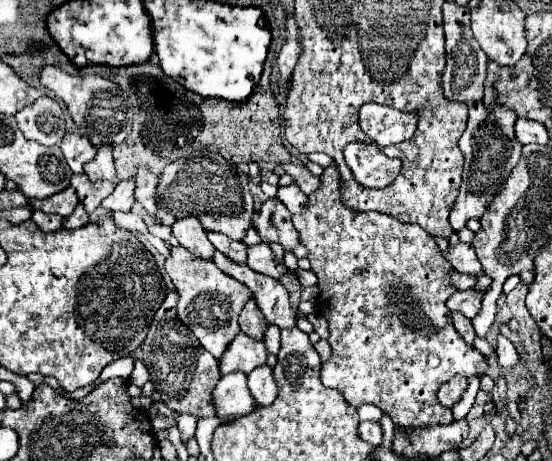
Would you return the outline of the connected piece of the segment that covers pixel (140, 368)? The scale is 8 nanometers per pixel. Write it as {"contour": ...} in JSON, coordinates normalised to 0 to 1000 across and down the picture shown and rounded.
{"contour":[[[248,777],[248,781],[245,781],[245,803],[241,803],[241,811],[237,811],[237,829],[241,829],[245,837],[252,837],[252,842],[255,842],[266,824],[270,824],[270,807],[266,807],[266,798],[263,798],[259,781],[255,781],[255,777]]]}

